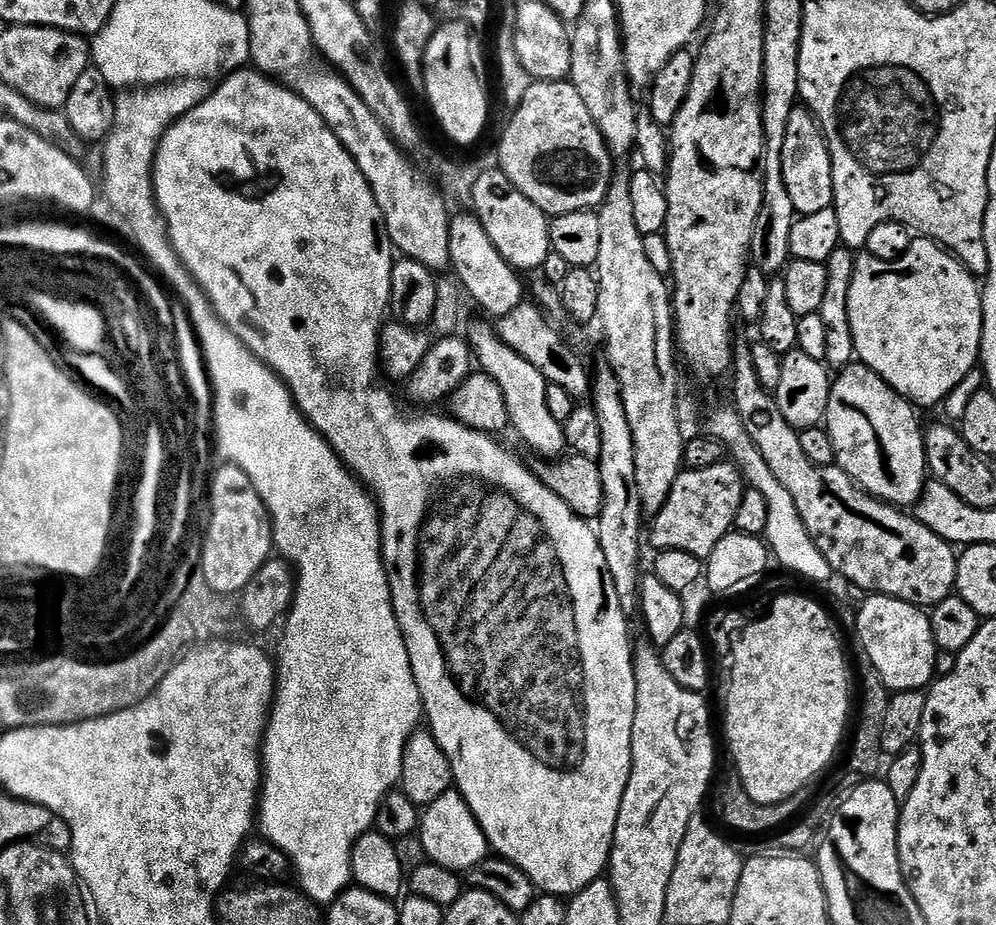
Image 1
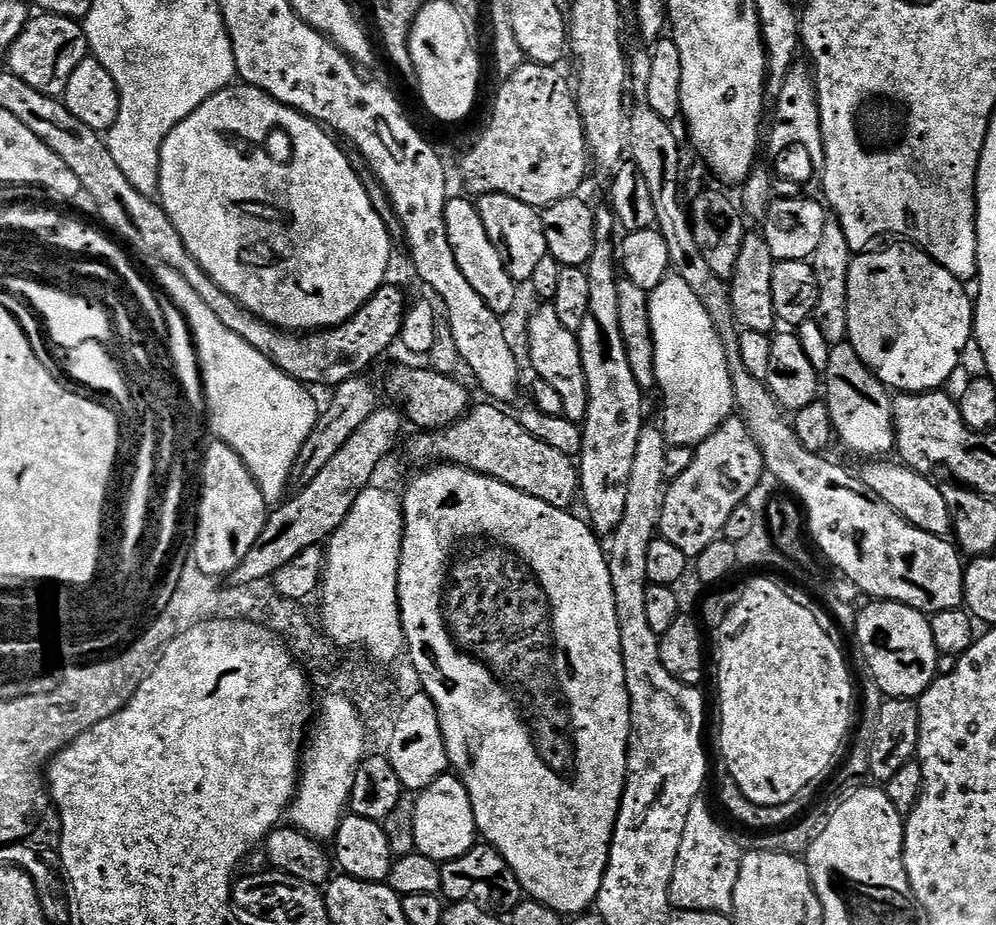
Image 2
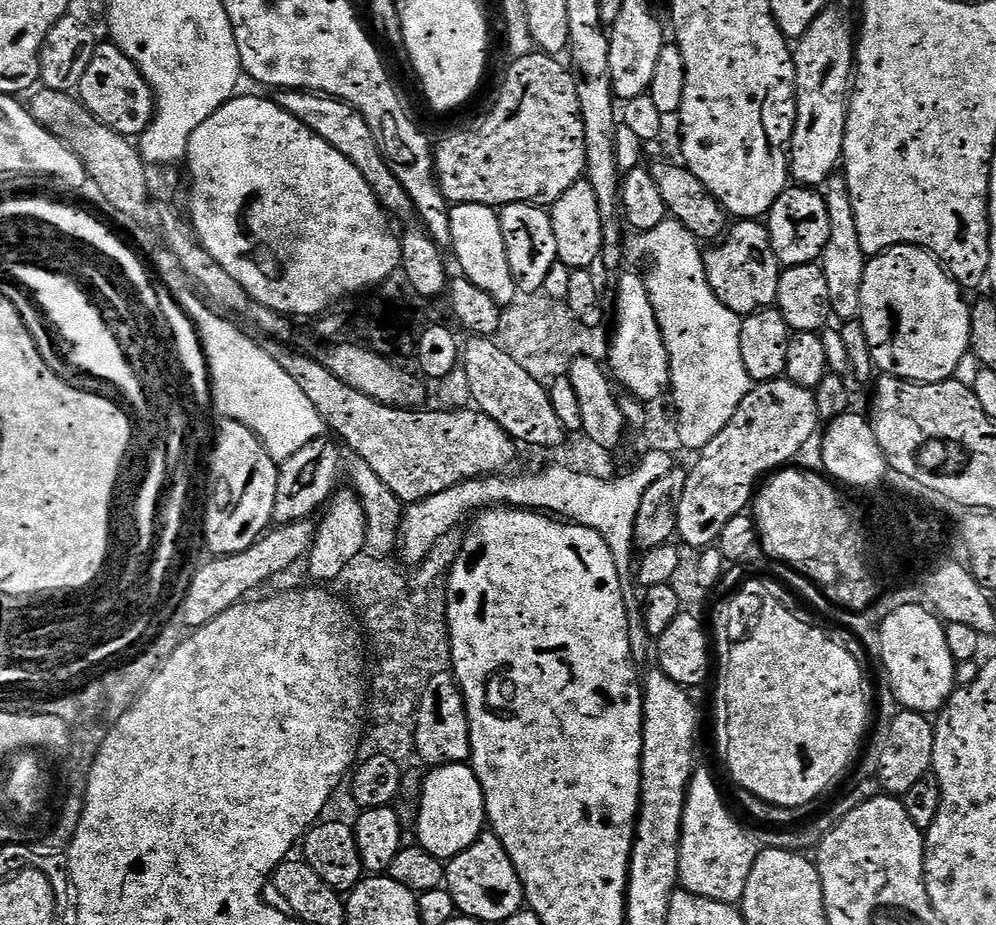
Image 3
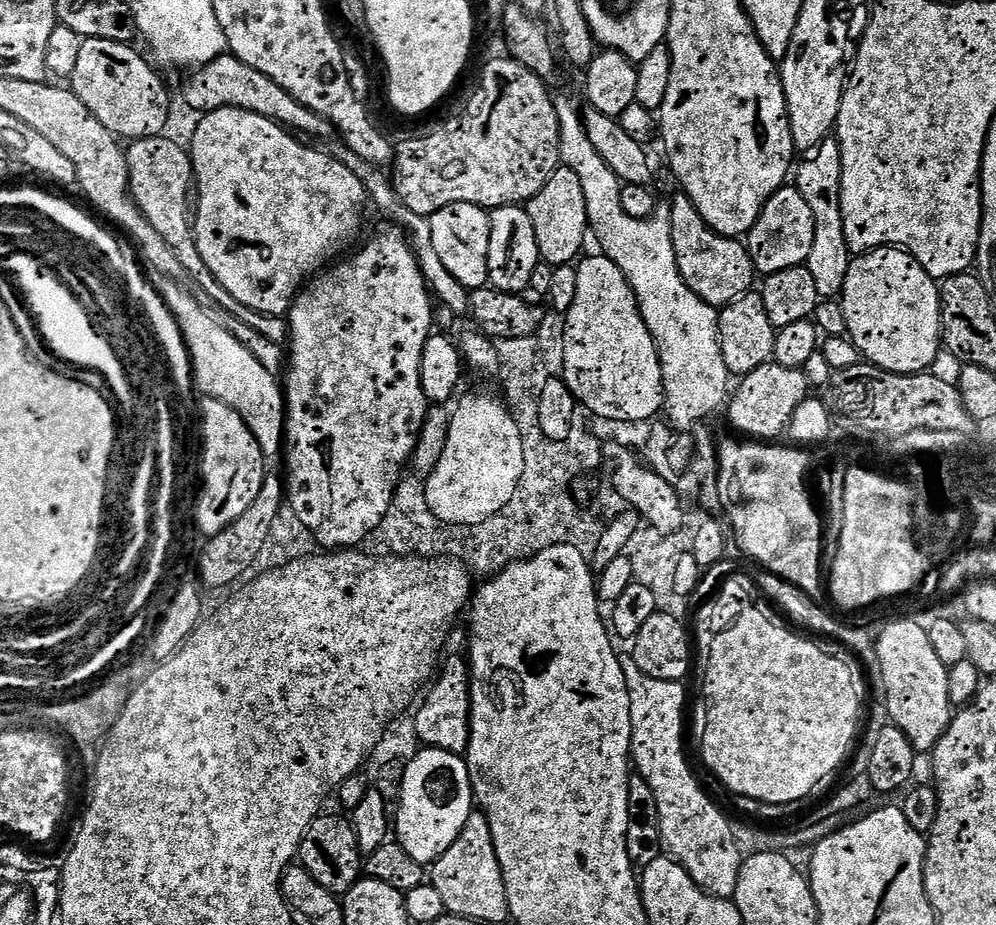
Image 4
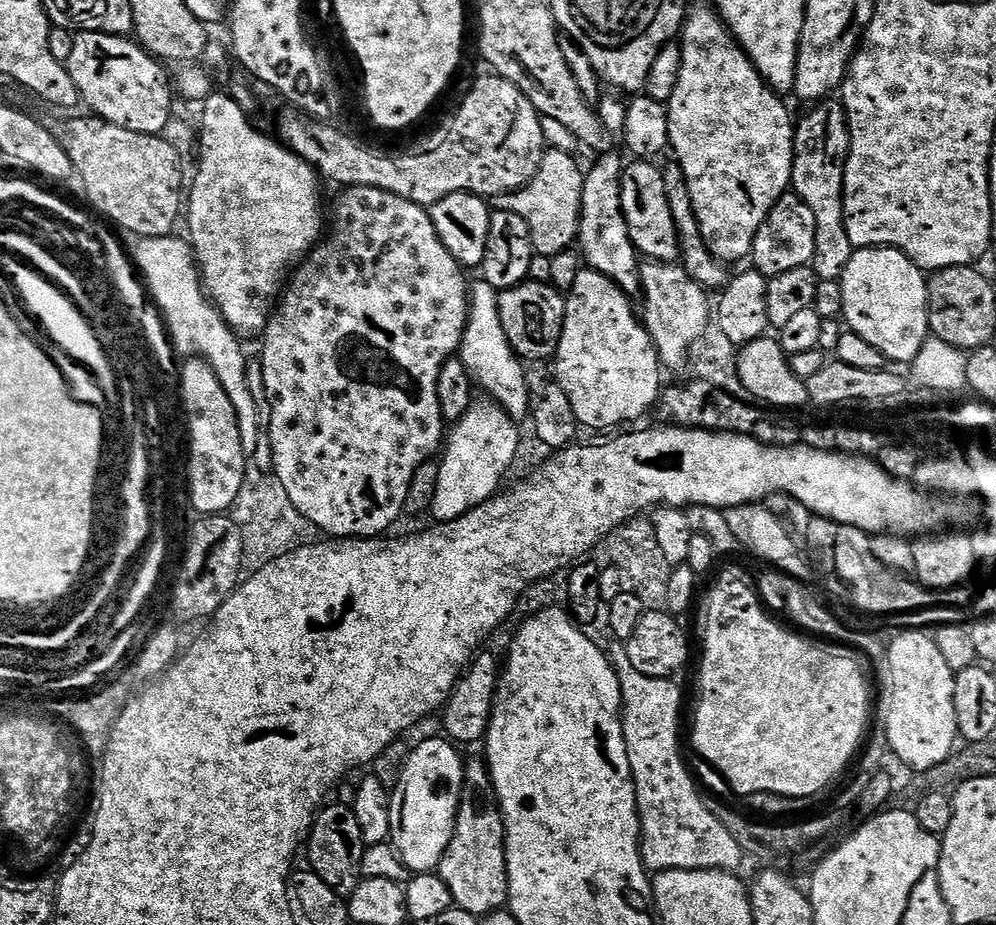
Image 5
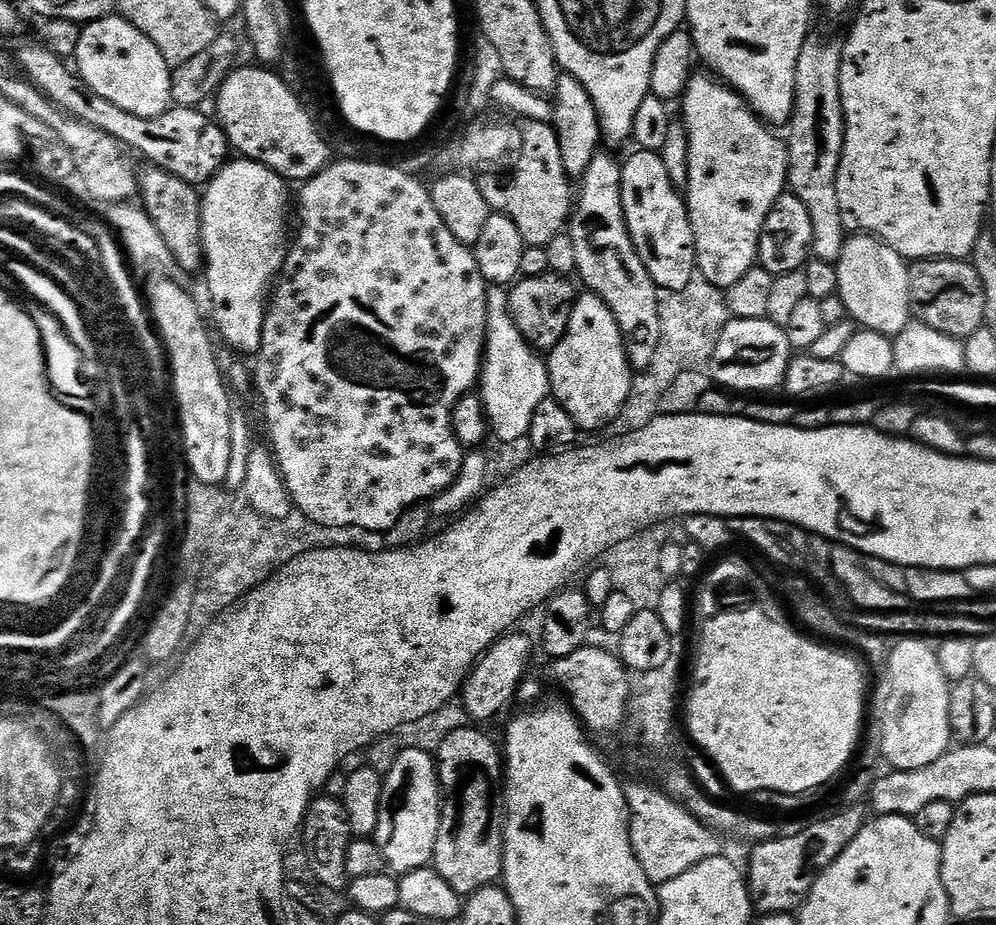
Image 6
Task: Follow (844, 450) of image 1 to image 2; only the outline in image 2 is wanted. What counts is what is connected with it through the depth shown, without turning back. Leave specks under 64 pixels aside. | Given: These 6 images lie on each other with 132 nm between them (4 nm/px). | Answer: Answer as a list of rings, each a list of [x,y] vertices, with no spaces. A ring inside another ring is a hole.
[[[851,342],[831,345],[826,371],[826,403],[832,414],[839,443],[864,458],[884,458],[896,447],[893,393],[862,362]]]

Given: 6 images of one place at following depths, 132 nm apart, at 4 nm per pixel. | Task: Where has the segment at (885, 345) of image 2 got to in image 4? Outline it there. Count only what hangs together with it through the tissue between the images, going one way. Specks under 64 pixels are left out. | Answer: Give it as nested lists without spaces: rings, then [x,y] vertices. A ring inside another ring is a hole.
[[[895,246],[873,248],[853,259],[844,283],[842,303],[848,323],[847,335],[869,364],[876,364],[882,370],[898,374],[928,372],[942,351],[940,289],[932,275],[905,249]]]

